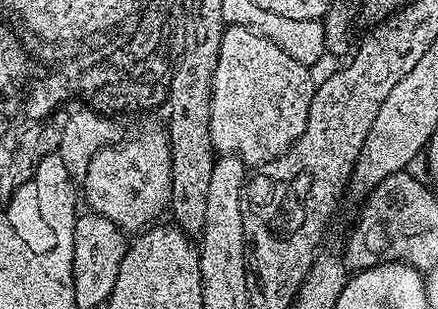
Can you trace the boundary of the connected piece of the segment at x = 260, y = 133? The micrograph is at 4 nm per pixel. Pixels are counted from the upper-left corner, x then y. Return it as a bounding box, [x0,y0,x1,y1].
[210,24,314,166]

